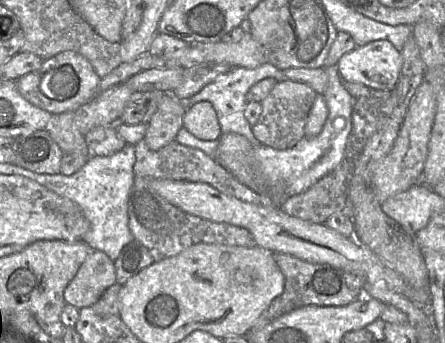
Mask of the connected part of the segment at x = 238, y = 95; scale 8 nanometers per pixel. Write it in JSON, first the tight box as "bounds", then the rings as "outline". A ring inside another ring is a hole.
{"bounds":[183,62,283,146],"outline":[[[265,62],[255,68],[232,67],[225,73],[218,75],[214,81],[204,86],[199,92],[183,101],[186,108],[200,101],[208,101],[214,107],[222,133],[237,133],[245,136],[253,146],[259,145],[259,141],[252,133],[252,127],[244,117],[246,107],[246,94],[248,90],[260,80],[265,78],[283,79],[283,70]]]}

